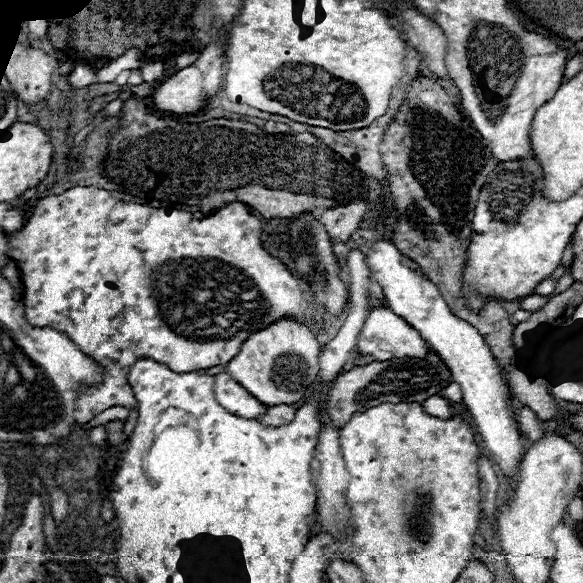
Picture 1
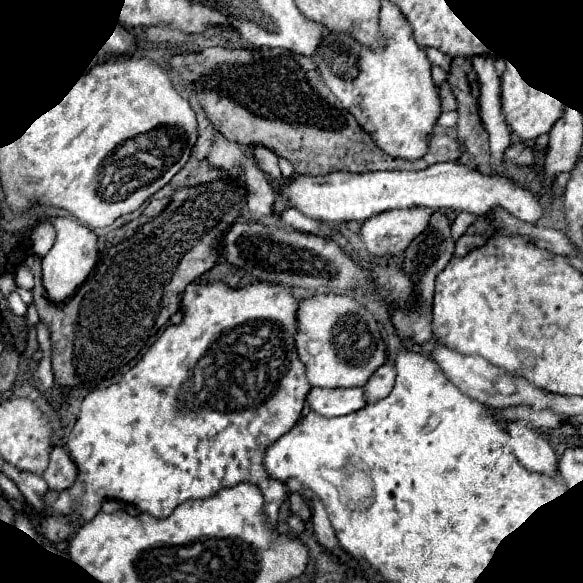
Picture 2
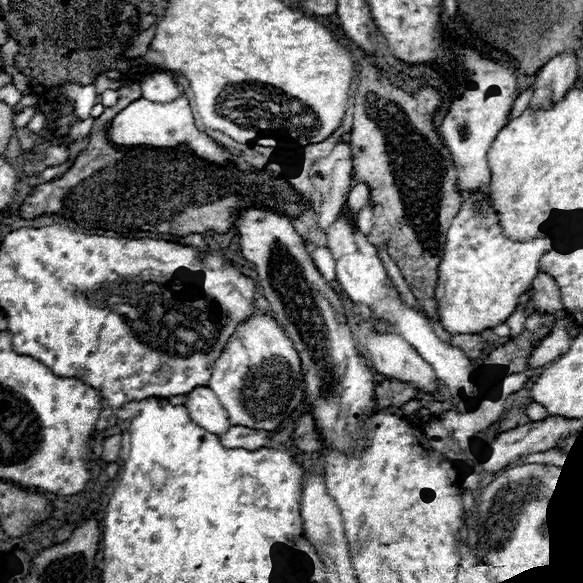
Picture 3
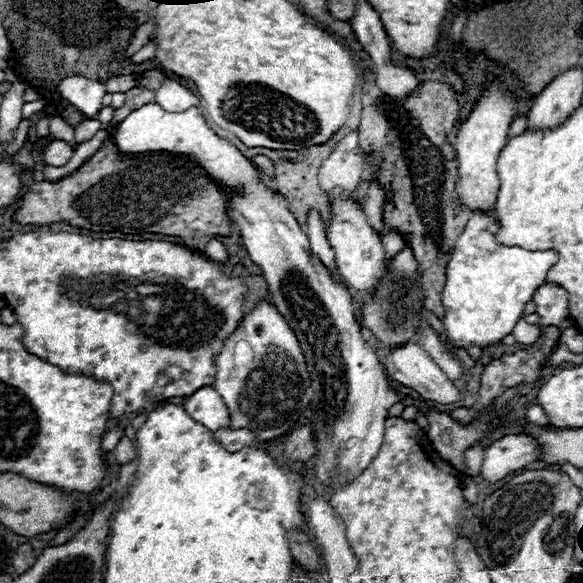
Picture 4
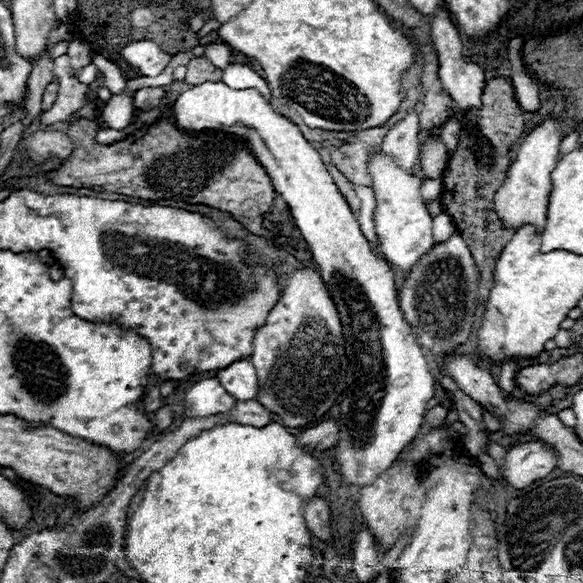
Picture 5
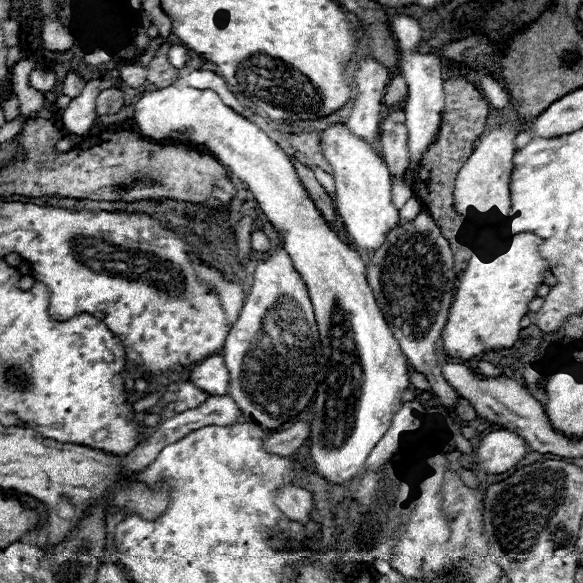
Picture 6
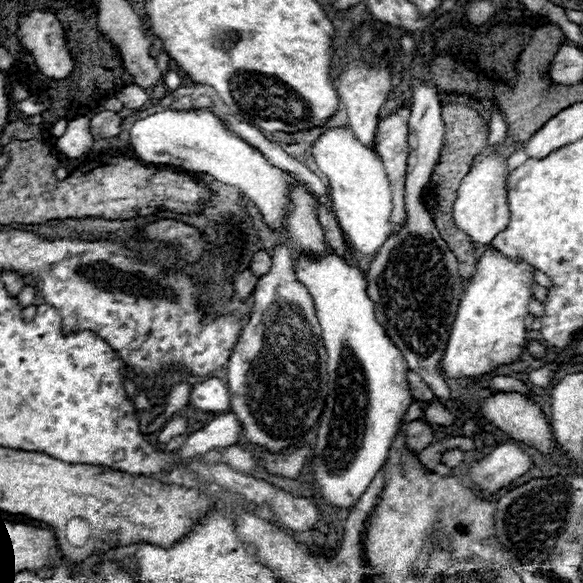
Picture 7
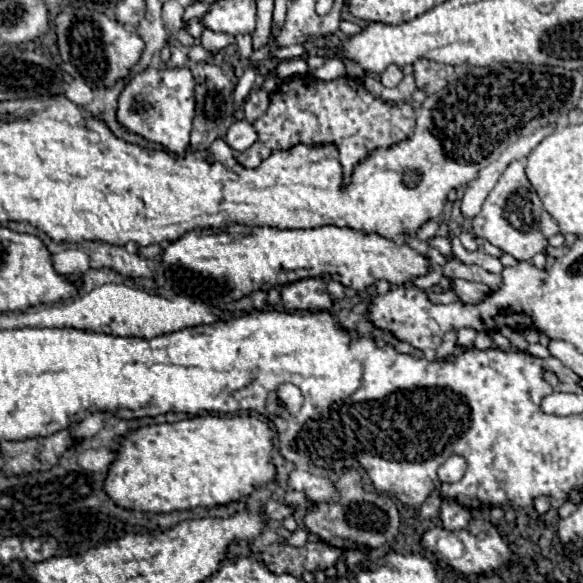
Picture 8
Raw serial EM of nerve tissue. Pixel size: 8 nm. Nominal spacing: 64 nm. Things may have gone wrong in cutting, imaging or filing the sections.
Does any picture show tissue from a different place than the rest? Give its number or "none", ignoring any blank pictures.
8

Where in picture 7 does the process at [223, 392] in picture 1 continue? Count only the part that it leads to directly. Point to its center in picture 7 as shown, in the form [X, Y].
[212, 396]

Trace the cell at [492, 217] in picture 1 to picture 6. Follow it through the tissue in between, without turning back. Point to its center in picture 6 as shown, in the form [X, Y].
[493, 295]

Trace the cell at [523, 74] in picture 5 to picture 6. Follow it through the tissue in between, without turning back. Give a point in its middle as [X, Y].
[496, 95]

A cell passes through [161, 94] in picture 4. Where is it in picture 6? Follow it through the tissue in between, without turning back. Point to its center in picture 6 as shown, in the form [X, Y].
[204, 79]

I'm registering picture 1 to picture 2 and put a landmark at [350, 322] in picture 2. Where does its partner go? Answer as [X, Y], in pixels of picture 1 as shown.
[301, 357]

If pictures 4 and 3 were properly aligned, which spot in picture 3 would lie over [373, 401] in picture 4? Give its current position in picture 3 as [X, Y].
[367, 397]

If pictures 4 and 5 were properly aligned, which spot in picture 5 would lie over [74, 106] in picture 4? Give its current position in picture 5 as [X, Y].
[138, 71]

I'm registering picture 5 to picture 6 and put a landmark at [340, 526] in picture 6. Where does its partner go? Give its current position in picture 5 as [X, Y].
[356, 534]

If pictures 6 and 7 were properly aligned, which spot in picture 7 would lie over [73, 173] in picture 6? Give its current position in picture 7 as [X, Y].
[73, 197]

